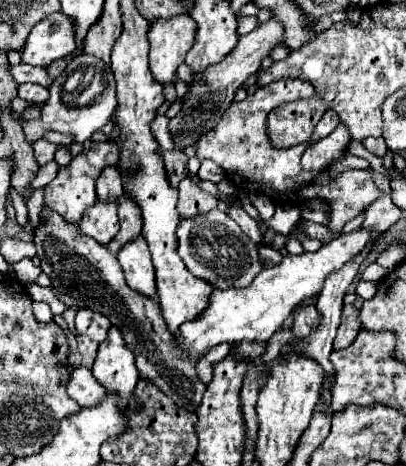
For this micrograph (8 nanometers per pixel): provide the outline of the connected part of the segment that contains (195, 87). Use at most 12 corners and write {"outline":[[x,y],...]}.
{"outline":[[273,16],[233,54],[193,80],[169,124],[177,150],[193,146],[237,88],[285,38]]}

